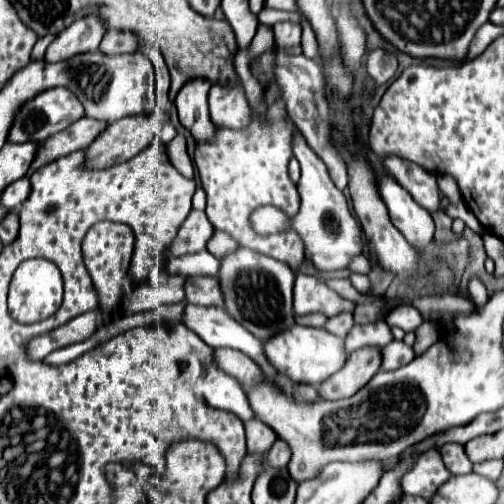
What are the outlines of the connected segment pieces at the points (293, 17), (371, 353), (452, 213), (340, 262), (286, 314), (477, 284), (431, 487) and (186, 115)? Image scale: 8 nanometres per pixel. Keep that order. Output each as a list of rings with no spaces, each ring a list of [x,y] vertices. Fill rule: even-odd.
[[[263,7],[263,9],[261,9],[261,13],[259,13],[257,17],[259,17],[259,21],[261,21],[261,23],[265,23],[265,25],[275,25],[275,23],[279,23],[279,21],[293,21],[293,23],[301,25],[301,21],[299,21],[299,15],[297,15],[297,13],[279,11],[279,9],[269,9],[269,7]]]
[[[363,347],[349,355],[345,365],[319,383],[317,393],[321,399],[347,399],[355,395],[381,367],[381,351],[377,347]]]
[[[463,202],[456,205],[449,204],[444,211],[452,219],[461,219],[467,227],[476,233],[482,234],[484,232],[483,226]]]
[[[297,133],[293,137],[293,155],[301,163],[301,179],[297,183],[299,195],[301,195],[301,209],[295,217],[287,219],[269,219],[269,207],[259,207],[257,211],[251,213],[251,225],[255,233],[271,235],[271,233],[281,233],[281,231],[295,231],[303,245],[305,245],[305,259],[313,263],[317,271],[337,271],[337,269],[347,269],[349,261],[355,255],[361,255],[363,243],[361,243],[361,227],[357,219],[351,215],[349,205],[345,195],[331,183],[327,175],[325,163],[311,151],[311,147],[305,143],[303,135]]]
[[[247,247],[225,255],[219,265],[219,285],[225,299],[225,311],[251,331],[257,339],[265,341],[271,335],[285,331],[295,323],[293,313],[293,281],[295,273],[281,261],[255,253]]]
[[[473,277],[473,279],[469,281],[469,293],[471,293],[471,297],[473,297],[473,301],[475,301],[477,307],[483,307],[483,305],[487,303],[487,299],[489,299],[485,285],[483,285],[477,277]]]
[[[429,449],[419,457],[415,467],[403,477],[403,481],[401,481],[403,493],[405,495],[421,495],[427,501],[431,501],[431,495],[449,477],[451,477],[451,473],[445,469],[443,461],[439,459],[439,451]]]
[[[193,79],[179,91],[175,99],[179,121],[185,129],[191,131],[195,143],[203,143],[215,135],[207,107],[209,89],[211,85],[207,85],[203,79]]]

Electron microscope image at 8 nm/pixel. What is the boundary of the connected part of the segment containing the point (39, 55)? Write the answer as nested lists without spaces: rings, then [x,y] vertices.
[[[46,35],[45,37],[39,38],[32,49],[31,59],[42,59],[47,47],[51,44],[55,37],[56,35]]]

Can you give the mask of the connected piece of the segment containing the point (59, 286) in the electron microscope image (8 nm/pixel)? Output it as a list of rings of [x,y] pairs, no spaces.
[[[27,259],[17,267],[11,279],[9,311],[11,317],[17,319],[19,323],[37,323],[45,317],[51,317],[59,309],[61,297],[63,297],[63,279],[57,265],[49,263],[47,259]]]

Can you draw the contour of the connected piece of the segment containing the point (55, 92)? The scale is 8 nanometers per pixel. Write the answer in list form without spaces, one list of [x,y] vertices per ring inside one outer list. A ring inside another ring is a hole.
[[[53,87],[47,91],[41,91],[39,95],[35,95],[33,99],[29,99],[27,103],[23,103],[23,107],[17,111],[7,141],[9,143],[39,143],[59,131],[63,131],[65,127],[69,127],[71,123],[75,123],[75,119],[83,117],[83,105],[75,99],[75,95],[67,89],[67,87]]]

